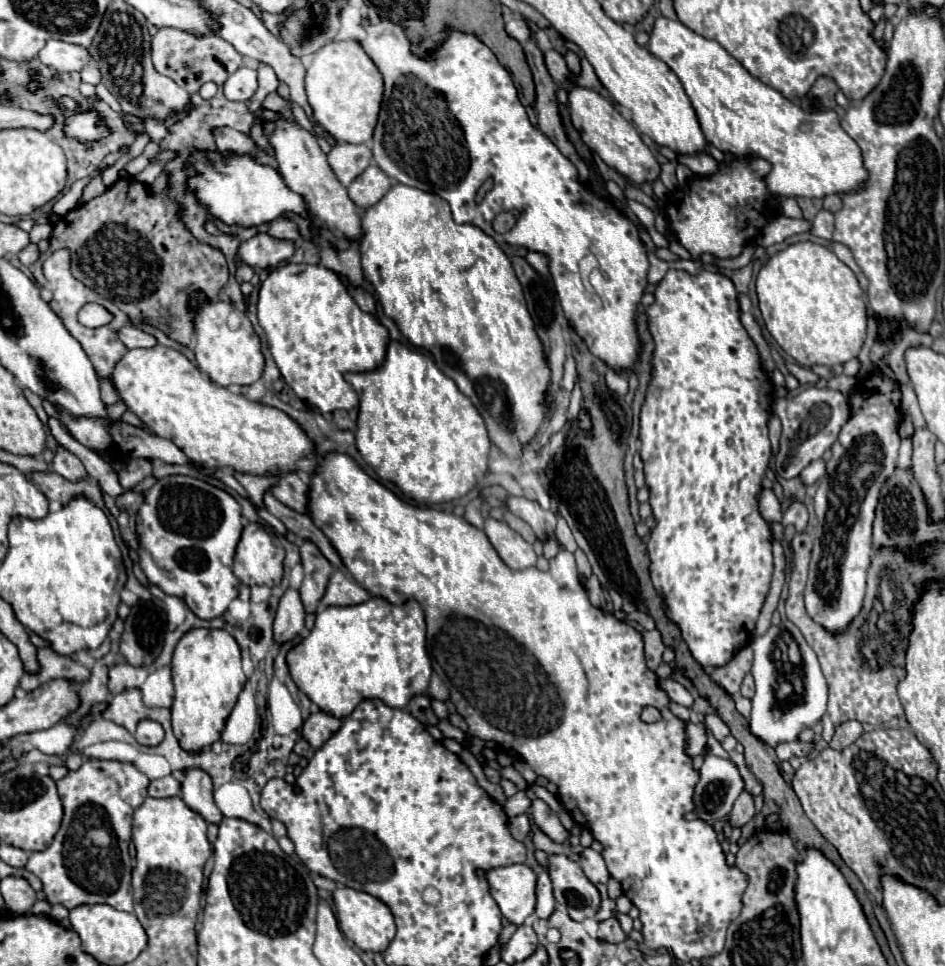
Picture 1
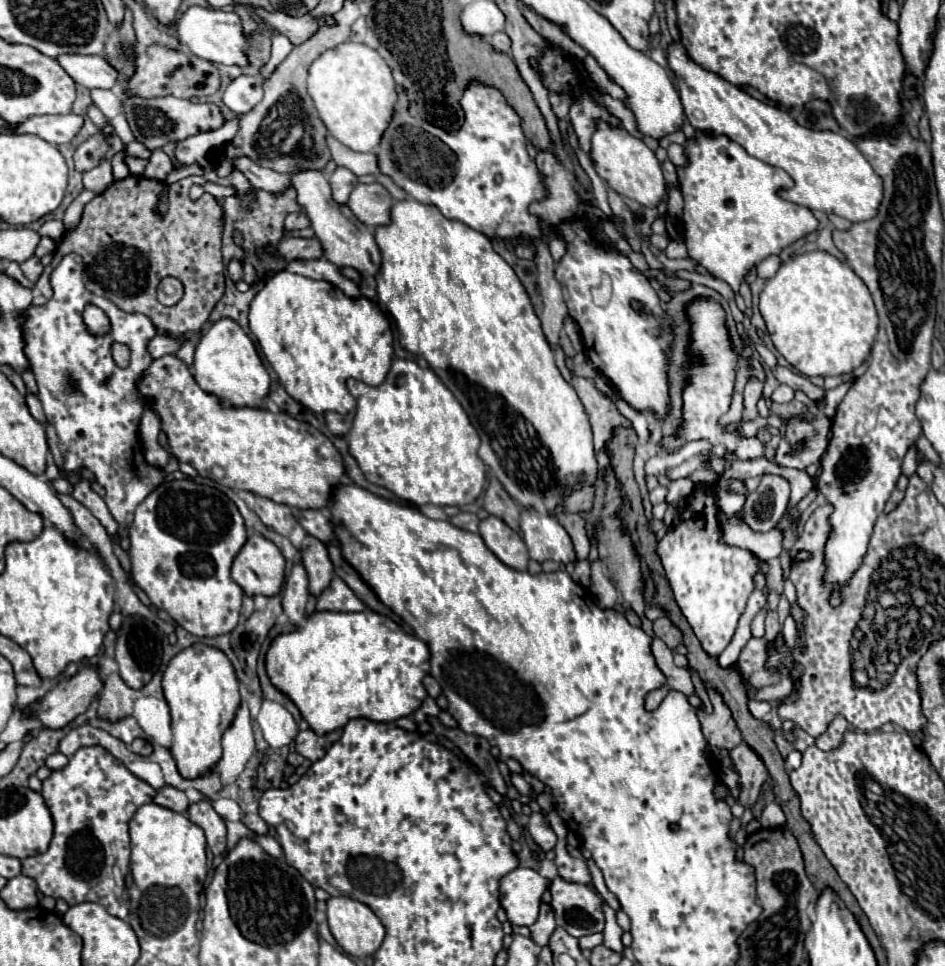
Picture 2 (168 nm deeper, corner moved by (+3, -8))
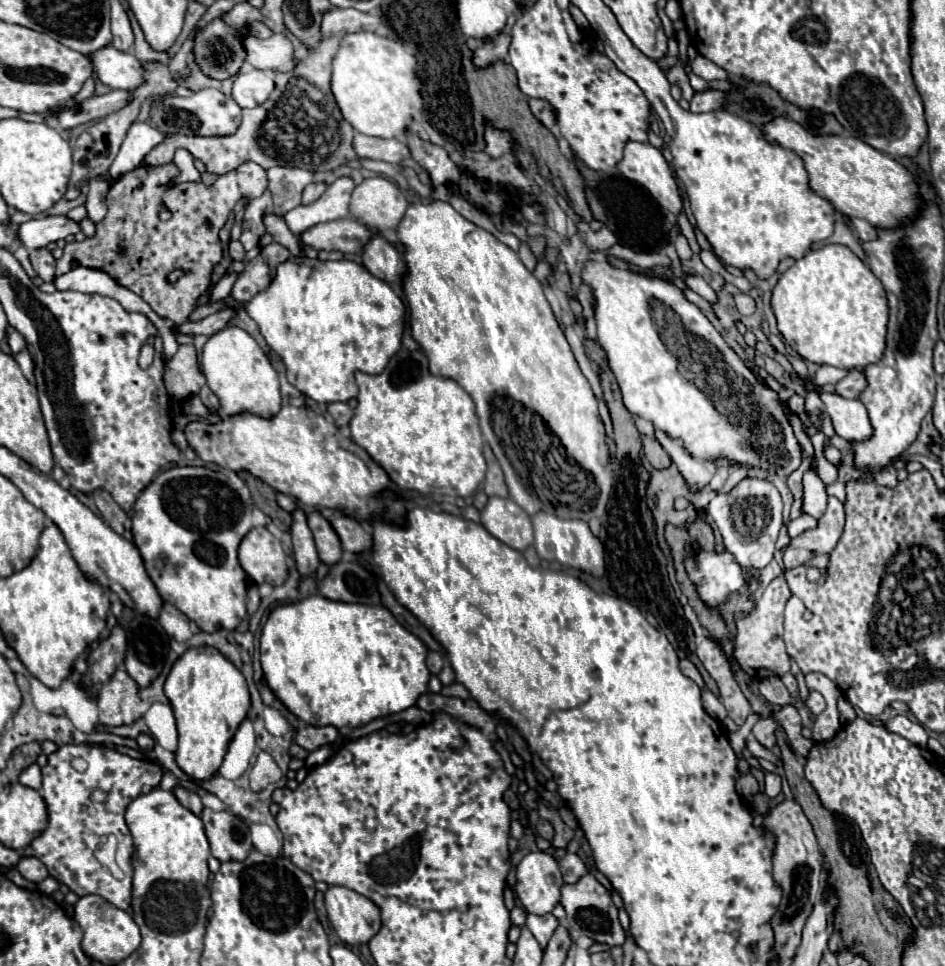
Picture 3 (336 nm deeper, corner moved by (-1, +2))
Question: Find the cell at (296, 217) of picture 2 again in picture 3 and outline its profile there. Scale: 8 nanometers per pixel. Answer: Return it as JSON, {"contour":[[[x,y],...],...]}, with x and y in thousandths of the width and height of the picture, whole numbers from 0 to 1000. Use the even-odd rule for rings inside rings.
{"contour":[[[328,189],[328,192],[322,196],[322,200],[320,200],[320,212],[332,210],[343,198],[345,198],[345,192],[343,192],[343,189]]]}

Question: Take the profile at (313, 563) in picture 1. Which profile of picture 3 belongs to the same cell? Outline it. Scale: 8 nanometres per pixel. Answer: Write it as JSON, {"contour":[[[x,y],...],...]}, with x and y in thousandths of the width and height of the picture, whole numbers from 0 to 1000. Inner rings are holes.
{"contour":[[[330,529],[326,533],[326,546],[328,546],[330,554],[332,554],[339,581],[345,583],[345,585],[358,583],[360,577],[362,577],[362,564],[360,564],[358,554],[353,552],[351,543],[339,531]]]}

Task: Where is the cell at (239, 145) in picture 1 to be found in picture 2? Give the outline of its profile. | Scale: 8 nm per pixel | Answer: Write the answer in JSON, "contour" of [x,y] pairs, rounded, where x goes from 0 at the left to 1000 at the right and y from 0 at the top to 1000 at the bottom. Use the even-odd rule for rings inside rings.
{"contour":[[[254,163],[248,167],[248,173],[252,177],[256,177],[265,189],[273,196],[279,196],[288,202],[296,202],[301,200],[305,194],[309,194],[309,187],[305,187],[305,181],[298,181],[298,179],[292,179],[288,175],[279,175],[275,171],[271,171],[269,167],[265,167],[262,163]]]}

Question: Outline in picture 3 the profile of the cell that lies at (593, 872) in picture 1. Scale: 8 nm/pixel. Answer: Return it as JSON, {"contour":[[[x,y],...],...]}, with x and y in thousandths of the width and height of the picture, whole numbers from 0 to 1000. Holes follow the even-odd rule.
{"contour":[[[599,883],[590,893],[593,893],[593,902],[597,906],[597,914],[610,914],[610,910],[614,910],[616,906],[622,904],[618,891],[610,883]]]}

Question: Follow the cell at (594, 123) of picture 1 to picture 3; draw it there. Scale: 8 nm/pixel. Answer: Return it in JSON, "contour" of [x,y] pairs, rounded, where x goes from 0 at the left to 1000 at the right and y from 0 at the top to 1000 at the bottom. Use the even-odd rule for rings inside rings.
{"contour":[[[665,146],[660,150],[660,163],[652,175],[662,185],[679,192],[698,210],[701,216],[713,223],[722,218],[717,192],[698,154],[690,152],[688,148]]]}

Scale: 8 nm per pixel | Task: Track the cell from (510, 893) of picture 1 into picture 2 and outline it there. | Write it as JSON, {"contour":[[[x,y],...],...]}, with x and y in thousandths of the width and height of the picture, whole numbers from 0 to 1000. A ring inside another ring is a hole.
{"contour":[[[546,898],[529,912],[529,935],[538,945],[542,958],[561,960],[569,951],[576,922],[582,918],[582,910],[574,908],[565,900]]]}

